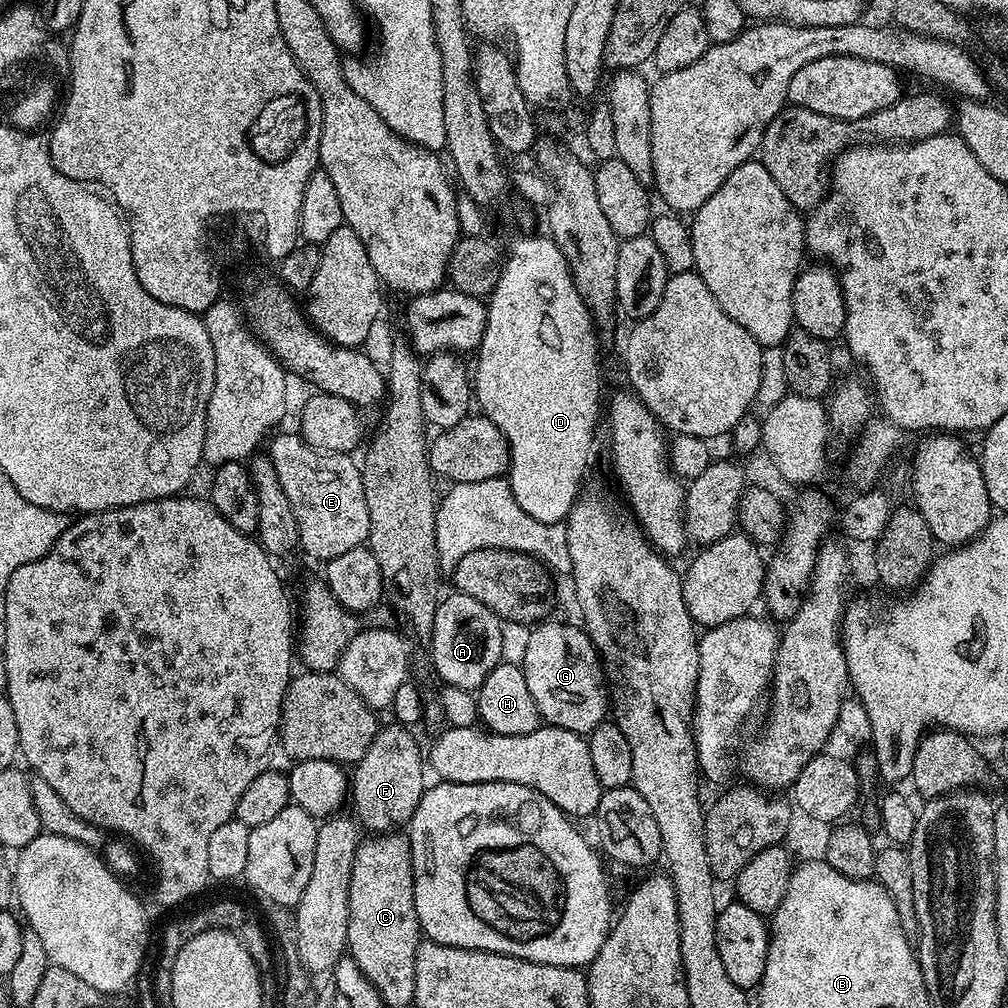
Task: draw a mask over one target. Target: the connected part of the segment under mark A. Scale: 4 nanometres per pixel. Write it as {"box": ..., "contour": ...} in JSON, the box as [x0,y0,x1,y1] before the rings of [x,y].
{"box":[430,591,504,693],"contour":[[[453,591],[451,595],[445,595],[441,599],[434,618],[434,630],[430,641],[432,664],[436,667],[437,674],[444,679],[445,685],[475,693],[482,686],[482,682],[486,682],[490,670],[494,670],[502,663],[503,656],[500,656],[504,652],[504,632],[500,629],[502,621],[478,598],[470,598],[470,594],[462,594],[458,591]]]}

